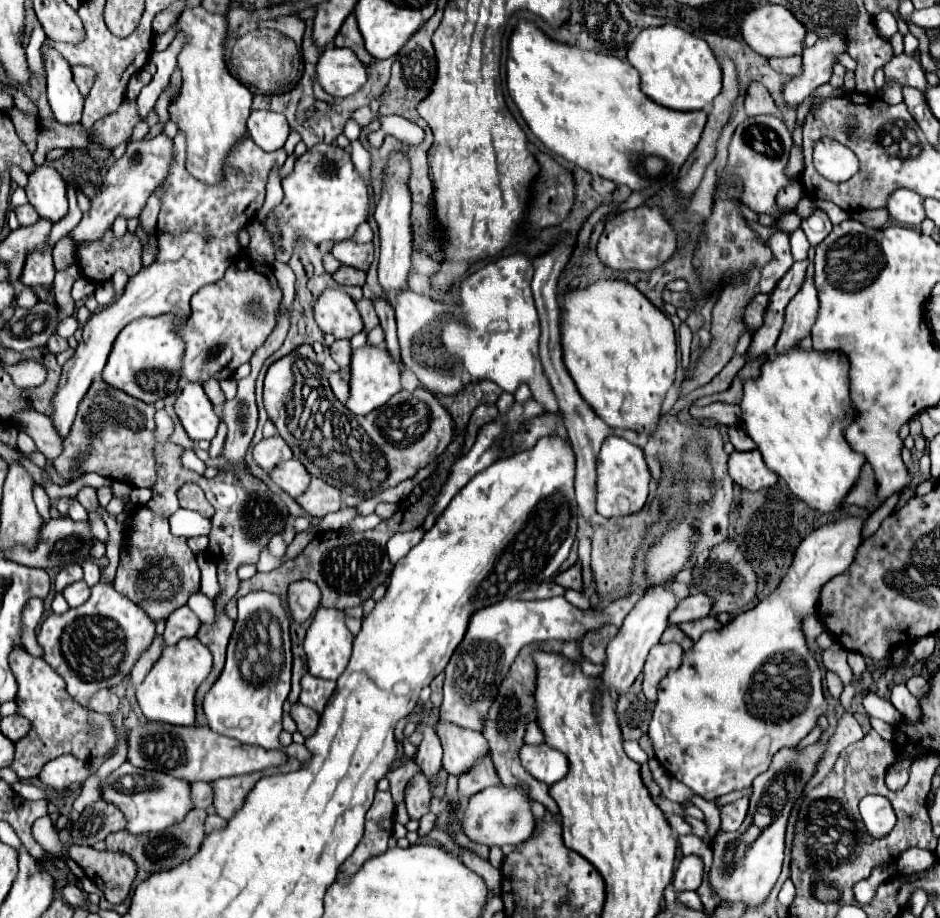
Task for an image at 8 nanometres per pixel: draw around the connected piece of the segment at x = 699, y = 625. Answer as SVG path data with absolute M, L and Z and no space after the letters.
M706 616L706 618L700 618L700 620L692 620L692 622L684 622L678 626L688 638L692 638L694 642L708 630L720 630L722 624L714 618L714 616Z

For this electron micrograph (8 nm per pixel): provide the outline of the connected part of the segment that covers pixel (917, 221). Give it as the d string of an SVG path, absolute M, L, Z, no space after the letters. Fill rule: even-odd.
M896 190L888 200L890 216L902 226L916 228L924 222L924 198L912 190Z

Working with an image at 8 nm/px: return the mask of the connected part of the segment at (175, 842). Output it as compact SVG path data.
M194 808L190 810L190 814L184 818L184 822L164 830L164 832L148 832L148 834L130 834L126 830L118 832L118 834L110 834L108 836L108 846L118 846L116 850L130 856L136 862L138 874L134 880L134 886L138 886L142 880L146 880L150 874L166 870L166 868L174 868L186 860L190 860L202 846L204 840L204 820L206 820L206 810Z

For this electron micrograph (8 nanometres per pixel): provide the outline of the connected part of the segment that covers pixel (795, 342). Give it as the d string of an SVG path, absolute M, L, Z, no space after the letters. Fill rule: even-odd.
M806 280L802 290L792 298L786 308L786 322L780 332L780 338L774 346L776 354L786 354L792 348L798 348L800 342L810 336L812 322L818 314L818 296L812 280Z

